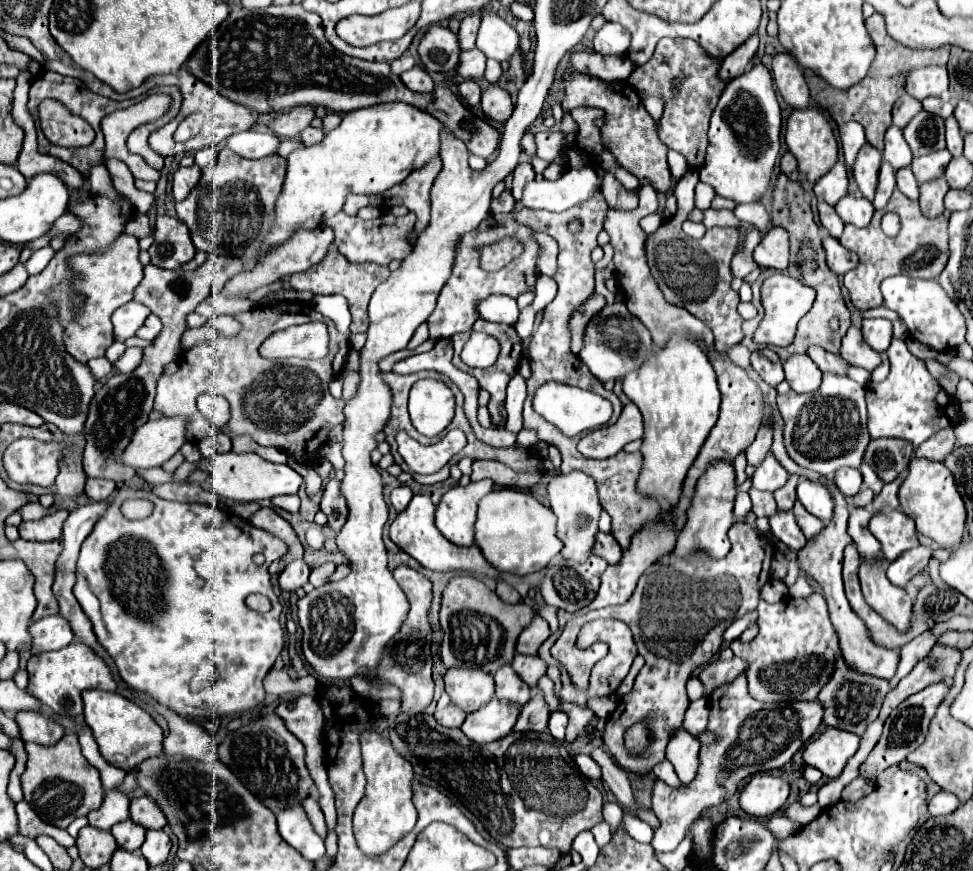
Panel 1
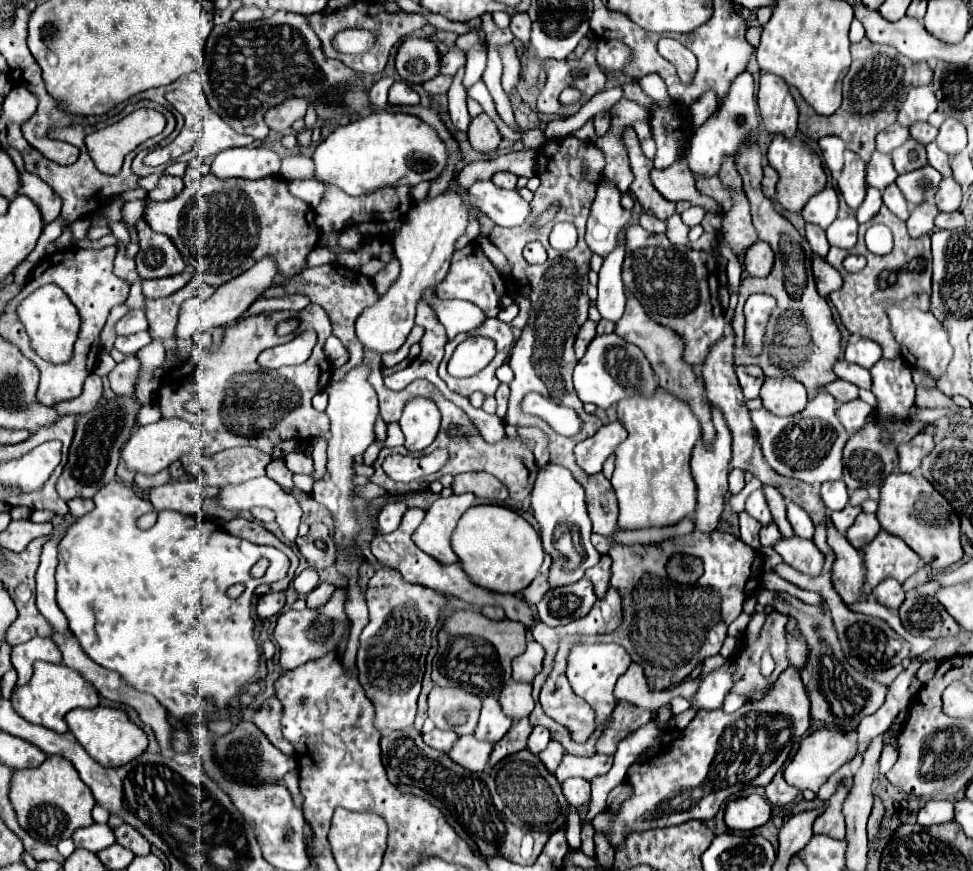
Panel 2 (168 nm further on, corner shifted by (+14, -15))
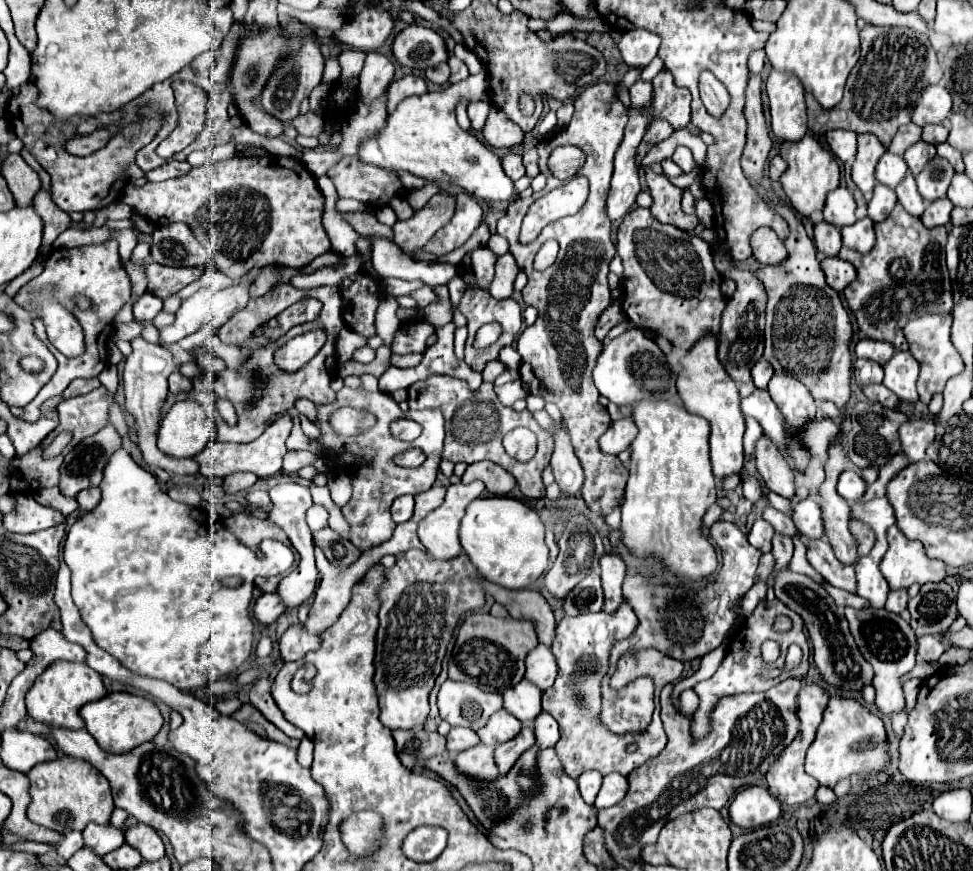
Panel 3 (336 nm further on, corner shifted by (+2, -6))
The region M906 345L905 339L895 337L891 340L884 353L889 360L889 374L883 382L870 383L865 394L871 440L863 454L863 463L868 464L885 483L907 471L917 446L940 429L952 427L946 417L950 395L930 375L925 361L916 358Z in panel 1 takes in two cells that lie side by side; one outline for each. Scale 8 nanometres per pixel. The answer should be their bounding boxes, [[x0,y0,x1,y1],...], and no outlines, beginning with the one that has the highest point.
[[865,338,952,448],[863,439,914,482]]

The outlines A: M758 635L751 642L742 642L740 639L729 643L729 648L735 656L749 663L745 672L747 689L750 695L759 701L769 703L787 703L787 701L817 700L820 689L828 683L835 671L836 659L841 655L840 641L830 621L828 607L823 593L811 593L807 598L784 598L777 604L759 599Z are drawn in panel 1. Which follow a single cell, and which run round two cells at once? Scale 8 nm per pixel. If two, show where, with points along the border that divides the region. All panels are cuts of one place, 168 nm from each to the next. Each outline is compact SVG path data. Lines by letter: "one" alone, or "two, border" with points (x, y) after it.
A: one

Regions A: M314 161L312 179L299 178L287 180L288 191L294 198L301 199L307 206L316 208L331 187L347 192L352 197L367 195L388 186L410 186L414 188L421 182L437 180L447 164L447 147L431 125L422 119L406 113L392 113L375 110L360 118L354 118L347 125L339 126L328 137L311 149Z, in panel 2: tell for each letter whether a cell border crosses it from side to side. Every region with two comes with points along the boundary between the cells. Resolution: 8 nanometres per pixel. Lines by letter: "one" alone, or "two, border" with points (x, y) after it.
A: one

